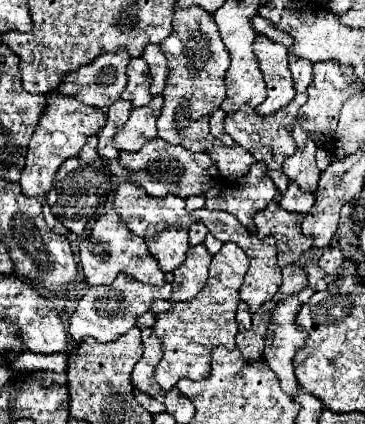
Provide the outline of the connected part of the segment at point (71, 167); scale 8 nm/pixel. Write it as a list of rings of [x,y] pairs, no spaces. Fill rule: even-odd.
[[[92,136],[86,140],[86,144],[82,146],[82,150],[78,152],[78,156],[66,160],[54,180],[52,190],[46,194],[46,202],[52,206],[52,214],[74,234],[82,234],[88,220],[98,216],[110,196],[112,190],[112,182],[110,182],[110,172],[106,166],[106,160],[100,158],[98,150],[96,150],[98,138]]]

